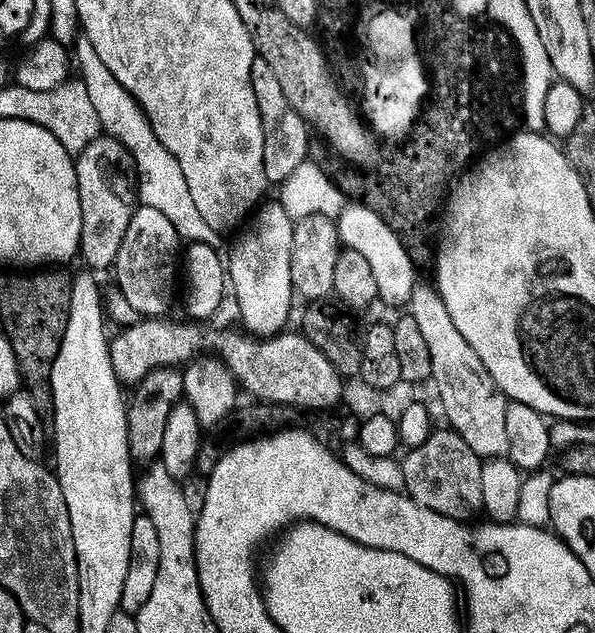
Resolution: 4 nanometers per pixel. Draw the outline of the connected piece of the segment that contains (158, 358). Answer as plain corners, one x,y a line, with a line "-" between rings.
166,316
147,317
145,320
138,320
142,322
136,323
135,326
120,331
115,338
113,335
110,342
110,359
119,382
137,384
150,370
161,366
181,367
207,349
206,334
198,327
201,325
190,320
169,322
168,319

